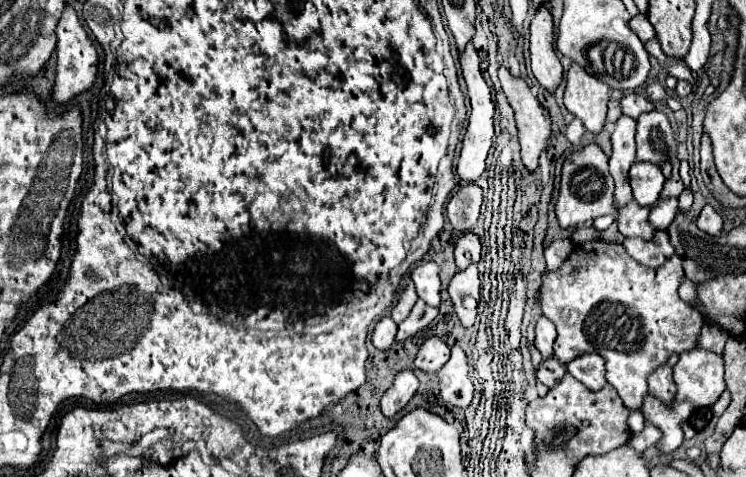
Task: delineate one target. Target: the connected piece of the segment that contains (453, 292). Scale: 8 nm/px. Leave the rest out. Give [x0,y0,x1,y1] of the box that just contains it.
[448,265,480,327]

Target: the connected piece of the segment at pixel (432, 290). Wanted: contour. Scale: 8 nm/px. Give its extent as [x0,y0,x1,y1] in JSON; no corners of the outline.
[412,261,440,307]

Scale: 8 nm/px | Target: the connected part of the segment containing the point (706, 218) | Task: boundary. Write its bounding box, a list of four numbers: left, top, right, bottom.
[696,205,722,235]

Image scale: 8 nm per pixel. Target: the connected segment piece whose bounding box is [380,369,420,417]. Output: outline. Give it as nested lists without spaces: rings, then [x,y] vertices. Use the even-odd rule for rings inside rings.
[[[404,369],[396,375],[392,387],[382,395],[382,401],[380,401],[380,407],[382,407],[382,413],[386,417],[394,417],[416,393],[420,381],[418,377],[414,375],[414,371],[410,369]]]

